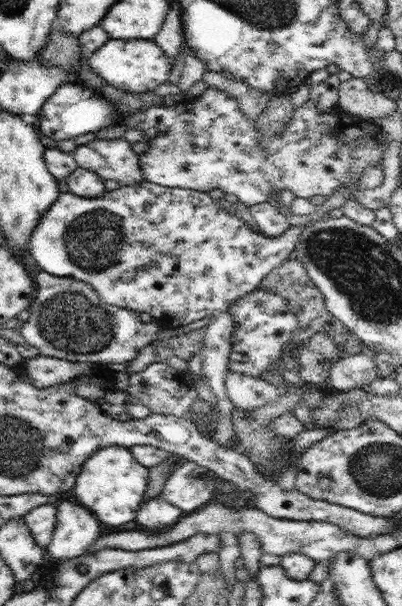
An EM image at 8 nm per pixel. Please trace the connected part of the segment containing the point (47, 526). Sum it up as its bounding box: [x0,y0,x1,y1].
[23,505,57,548]

